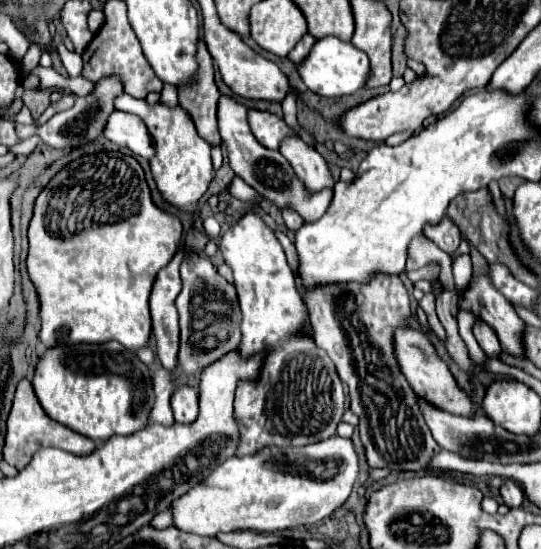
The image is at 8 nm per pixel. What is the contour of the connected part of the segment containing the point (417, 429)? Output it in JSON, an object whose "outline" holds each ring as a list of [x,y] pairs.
{"outline":[[[374,276],[370,284],[336,284],[330,288],[314,288],[310,292],[304,292],[300,284],[298,288],[310,312],[316,346],[326,350],[336,366],[340,380],[348,384],[350,410],[360,418],[358,430],[368,466],[388,468],[394,472],[414,472],[418,468],[426,468],[426,460],[430,460],[430,456],[434,456],[440,446],[432,438],[430,428],[426,426],[418,408],[418,396],[408,386],[394,354],[394,330],[408,328],[406,320],[410,316],[410,300],[402,280],[398,276]]]}

